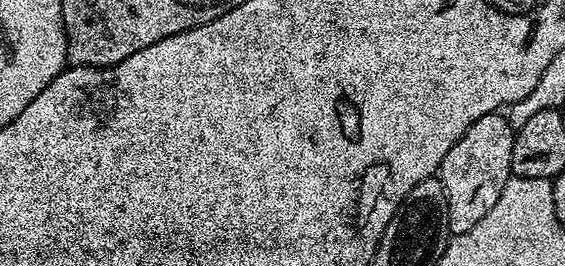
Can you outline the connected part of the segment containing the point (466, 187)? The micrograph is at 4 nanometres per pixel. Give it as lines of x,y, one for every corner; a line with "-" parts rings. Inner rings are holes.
493,113
486,117
478,117
466,133
446,153
438,172
443,181
448,198
448,229
452,235
466,233
466,229
474,229
486,213
502,197
502,189
506,189
506,181
511,179
512,154
514,153
515,130
503,114

